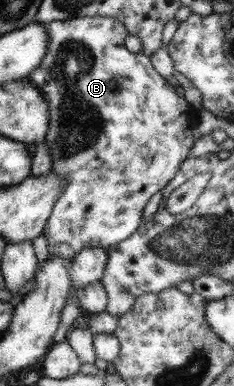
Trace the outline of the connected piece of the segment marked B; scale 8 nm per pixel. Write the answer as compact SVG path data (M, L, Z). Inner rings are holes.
M82 16L44 24L44 32L46 32L48 39L47 49L45 50L46 55L38 63L38 67L34 67L30 71L27 78L44 94L44 99L48 102L48 127L46 127L46 135L44 135L44 144L48 146L50 156L52 156L50 172L58 174L58 180L61 181L63 191L56 197L54 207L51 207L50 215L48 215L46 225L44 225L41 233L46 238L48 254L60 256L60 258L70 262L80 250L86 247L102 247L106 249L115 243L120 243L136 231L150 197L154 193L161 191L168 184L180 164L190 153L190 148L194 143L192 128L194 127L195 110L183 97L178 96L174 92L175 89L166 82L166 79L156 73L146 56L140 52L129 53L125 49L124 38L128 35L128 32L118 20L104 16Z

